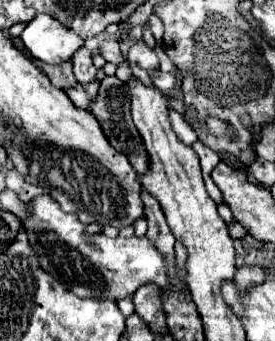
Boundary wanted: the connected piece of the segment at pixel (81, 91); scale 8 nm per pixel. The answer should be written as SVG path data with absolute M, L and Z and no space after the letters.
M99 82L93 84L77 84L75 88L67 90L67 96L71 96L71 102L81 110L91 110L91 102L97 98Z

